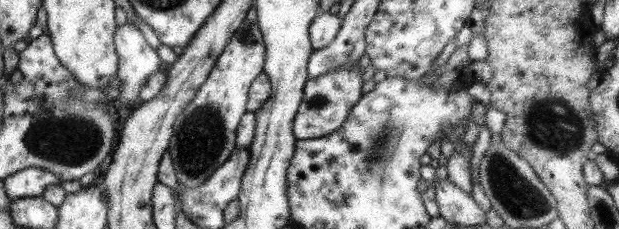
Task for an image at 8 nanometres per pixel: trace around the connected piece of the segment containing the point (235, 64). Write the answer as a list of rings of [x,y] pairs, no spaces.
[[[245,19],[216,59],[206,81],[172,125],[167,152],[176,173],[176,188],[196,188],[232,154],[240,118],[246,113],[247,93],[252,81],[263,73],[264,57],[261,32],[256,23],[248,25]]]

